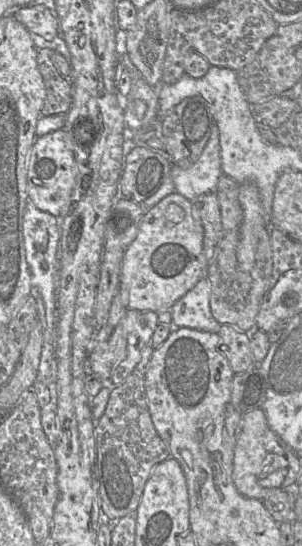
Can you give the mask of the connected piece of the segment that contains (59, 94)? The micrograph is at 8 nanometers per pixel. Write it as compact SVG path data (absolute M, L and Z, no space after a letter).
M43 48L38 51L37 64L46 88L46 98L41 108L41 116L66 114L72 105L72 84L61 76L52 62L53 50Z

